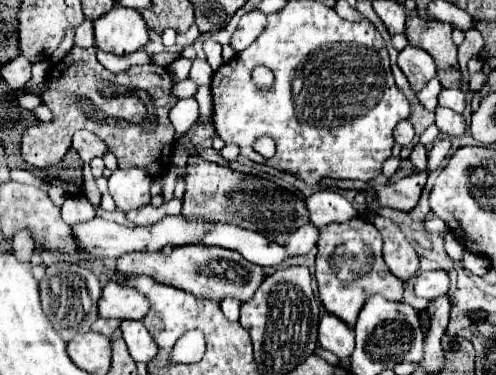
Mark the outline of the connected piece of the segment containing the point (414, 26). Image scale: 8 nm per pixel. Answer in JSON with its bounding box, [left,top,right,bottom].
[404,16,460,88]

